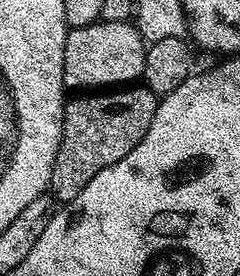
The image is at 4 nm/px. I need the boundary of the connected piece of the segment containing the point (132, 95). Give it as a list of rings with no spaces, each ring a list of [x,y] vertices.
[[[135,84],[130,88],[115,88],[110,92],[83,92],[78,96],[71,96],[66,99],[63,107],[63,131],[61,140],[57,148],[57,160],[53,160],[53,172],[51,173],[50,193],[53,195],[56,203],[62,204],[71,202],[101,172],[101,168],[109,168],[117,164],[141,140],[145,140],[145,132],[149,132],[149,124],[153,124],[153,116],[159,107],[160,95],[152,92],[145,84]]]

